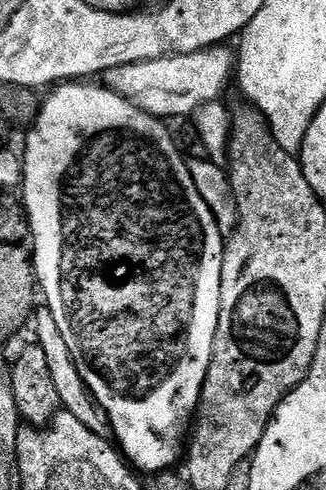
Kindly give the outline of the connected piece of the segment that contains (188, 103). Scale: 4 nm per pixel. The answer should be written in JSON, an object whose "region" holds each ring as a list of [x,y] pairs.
{"region":[[[218,45],[186,55],[168,55],[151,61],[128,63],[104,72],[103,83],[131,101],[131,105],[143,109],[143,113],[154,115],[162,121],[189,117],[203,105],[218,102],[225,86],[231,83],[235,71],[235,55],[227,48]]]}

